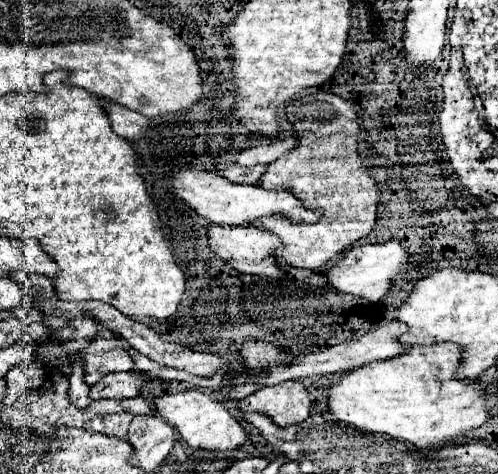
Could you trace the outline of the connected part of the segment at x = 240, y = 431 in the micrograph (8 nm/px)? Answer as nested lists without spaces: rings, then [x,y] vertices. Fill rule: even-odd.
[[[192,389],[176,395],[162,395],[156,399],[156,407],[160,415],[170,423],[176,425],[182,439],[192,449],[214,449],[214,451],[226,451],[236,449],[248,441],[248,433],[244,427],[228,413],[226,405],[222,401],[210,399],[206,393]]]

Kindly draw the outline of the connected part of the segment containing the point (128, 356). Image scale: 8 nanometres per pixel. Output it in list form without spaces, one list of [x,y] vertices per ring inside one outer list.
[[[112,331],[100,333],[96,343],[80,351],[86,365],[86,383],[98,383],[108,373],[136,369],[132,353],[134,349],[126,347],[126,341],[120,335],[114,335]]]

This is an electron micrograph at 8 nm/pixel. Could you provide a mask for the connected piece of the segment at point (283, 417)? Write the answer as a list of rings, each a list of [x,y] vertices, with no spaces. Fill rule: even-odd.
[[[282,381],[272,387],[262,387],[240,401],[242,411],[260,411],[274,419],[276,425],[302,423],[310,417],[310,391],[300,381]]]

